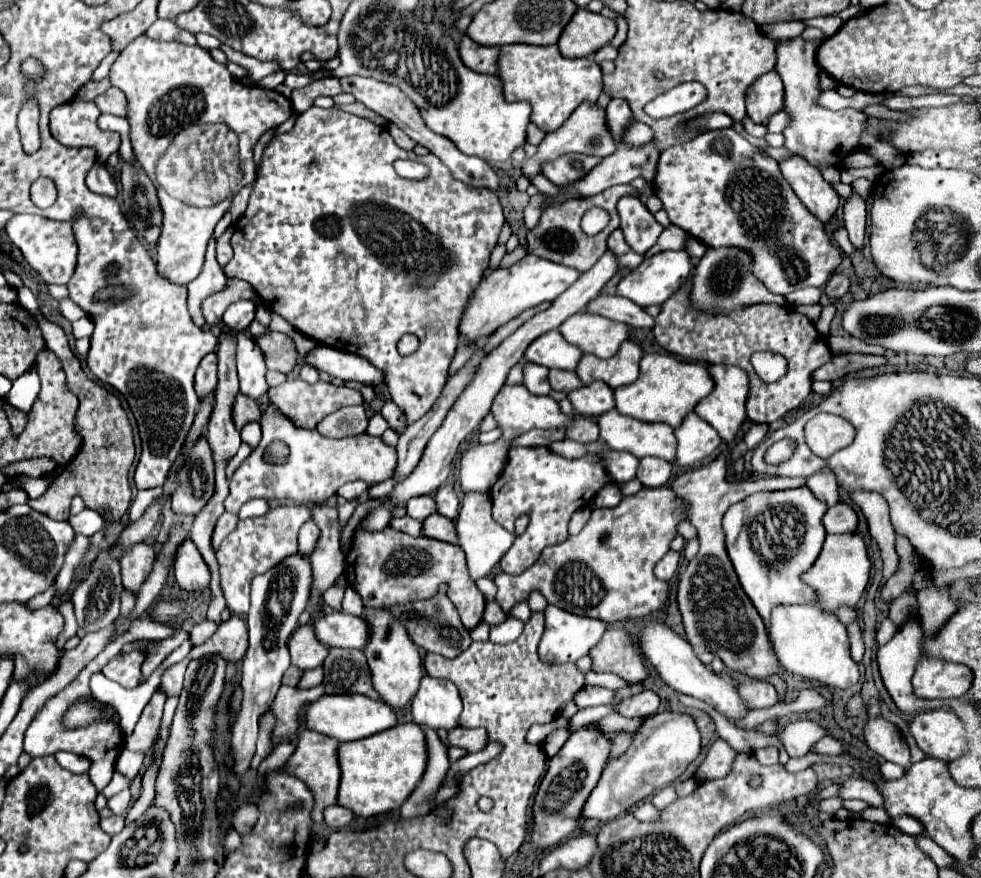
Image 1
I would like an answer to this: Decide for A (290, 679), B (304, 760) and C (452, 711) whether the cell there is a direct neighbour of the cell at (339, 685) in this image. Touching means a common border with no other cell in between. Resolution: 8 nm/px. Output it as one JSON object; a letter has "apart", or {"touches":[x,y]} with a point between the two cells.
{"A":"apart","B":"apart","C":"apart"}

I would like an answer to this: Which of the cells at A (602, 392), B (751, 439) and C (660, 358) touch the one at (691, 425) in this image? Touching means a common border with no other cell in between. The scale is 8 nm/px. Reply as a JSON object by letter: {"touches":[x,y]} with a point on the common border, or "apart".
{"A":"apart","B":"apart","C":{"touches":[684,419]}}

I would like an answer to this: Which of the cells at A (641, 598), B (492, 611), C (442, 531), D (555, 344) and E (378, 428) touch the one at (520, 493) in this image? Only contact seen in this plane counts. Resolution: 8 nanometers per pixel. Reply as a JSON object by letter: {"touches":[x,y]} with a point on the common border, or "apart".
{"A":{"touches":[535,561]},"B":"apart","C":"apart","D":"apart","E":"apart"}

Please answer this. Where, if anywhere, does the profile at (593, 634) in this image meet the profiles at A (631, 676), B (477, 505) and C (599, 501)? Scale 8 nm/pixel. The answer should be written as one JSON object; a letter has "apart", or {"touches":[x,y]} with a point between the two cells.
{"A":{"touches":[599,639]},"B":"apart","C":"apart"}

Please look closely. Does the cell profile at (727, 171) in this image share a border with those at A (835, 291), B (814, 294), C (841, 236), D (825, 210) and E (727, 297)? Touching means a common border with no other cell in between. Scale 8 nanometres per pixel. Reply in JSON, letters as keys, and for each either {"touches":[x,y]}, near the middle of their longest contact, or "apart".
{"A":{"touches":[828,279]},"B":{"touches":[803,287]},"C":{"touches":[837,245]},"D":{"touches":[798,196]},"E":{"touches":[751,266]}}

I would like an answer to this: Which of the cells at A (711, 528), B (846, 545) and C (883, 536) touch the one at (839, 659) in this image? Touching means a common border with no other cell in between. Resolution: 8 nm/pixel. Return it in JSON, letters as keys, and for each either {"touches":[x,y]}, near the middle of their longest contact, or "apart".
{"A":{"touches":[774,650]},"B":{"touches":[824,610]},"C":"apart"}

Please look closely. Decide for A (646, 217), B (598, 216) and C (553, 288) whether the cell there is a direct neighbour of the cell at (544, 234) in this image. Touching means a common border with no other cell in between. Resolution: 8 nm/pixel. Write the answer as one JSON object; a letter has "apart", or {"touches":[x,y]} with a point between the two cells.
{"A":{"touches":[616,208]},"B":{"touches":[603,229]},"C":{"touches":[554,262]}}

